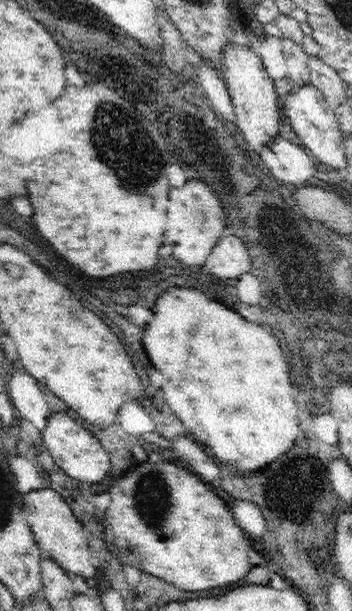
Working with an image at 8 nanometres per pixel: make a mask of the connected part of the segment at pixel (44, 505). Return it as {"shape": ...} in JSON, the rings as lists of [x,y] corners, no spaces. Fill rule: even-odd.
{"shape":[[[44,487],[38,491],[22,494],[20,512],[28,524],[30,533],[46,560],[56,564],[68,577],[82,577],[90,581],[96,577],[98,568],[94,567],[92,553],[83,533],[83,528],[72,514],[71,507],[53,491]]]}

